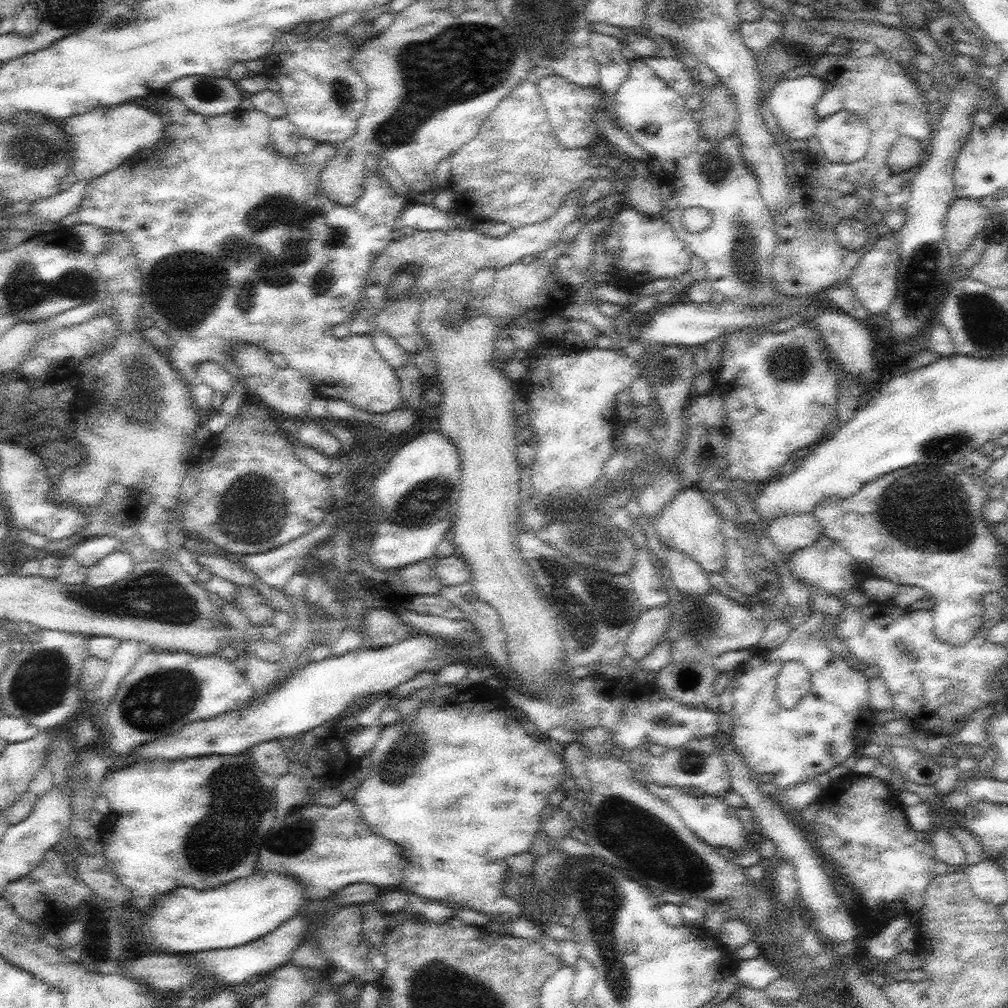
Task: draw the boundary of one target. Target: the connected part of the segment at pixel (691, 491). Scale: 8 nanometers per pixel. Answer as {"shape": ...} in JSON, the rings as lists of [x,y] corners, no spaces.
{"shape":[[[698,486],[688,487],[685,490],[682,488],[668,503],[668,507],[664,507],[654,517],[652,524],[662,543],[692,556],[708,574],[720,573],[724,569],[726,548],[724,548],[724,534],[720,530],[720,514],[709,495],[700,490]]]}

